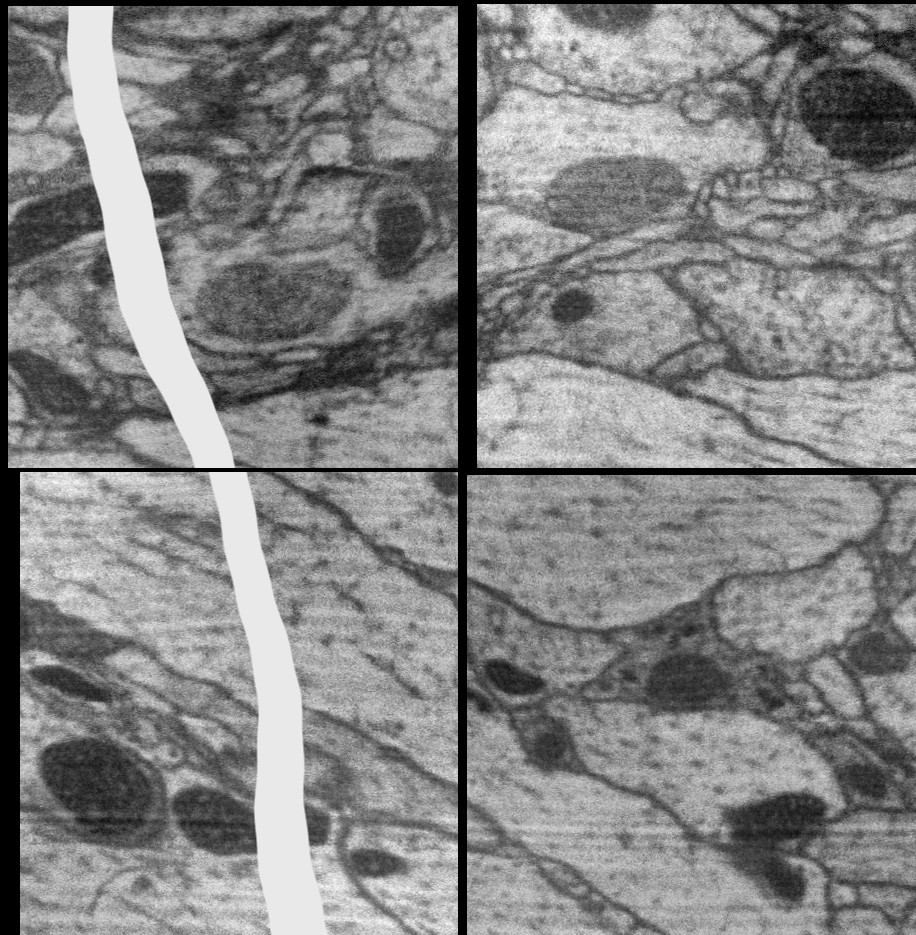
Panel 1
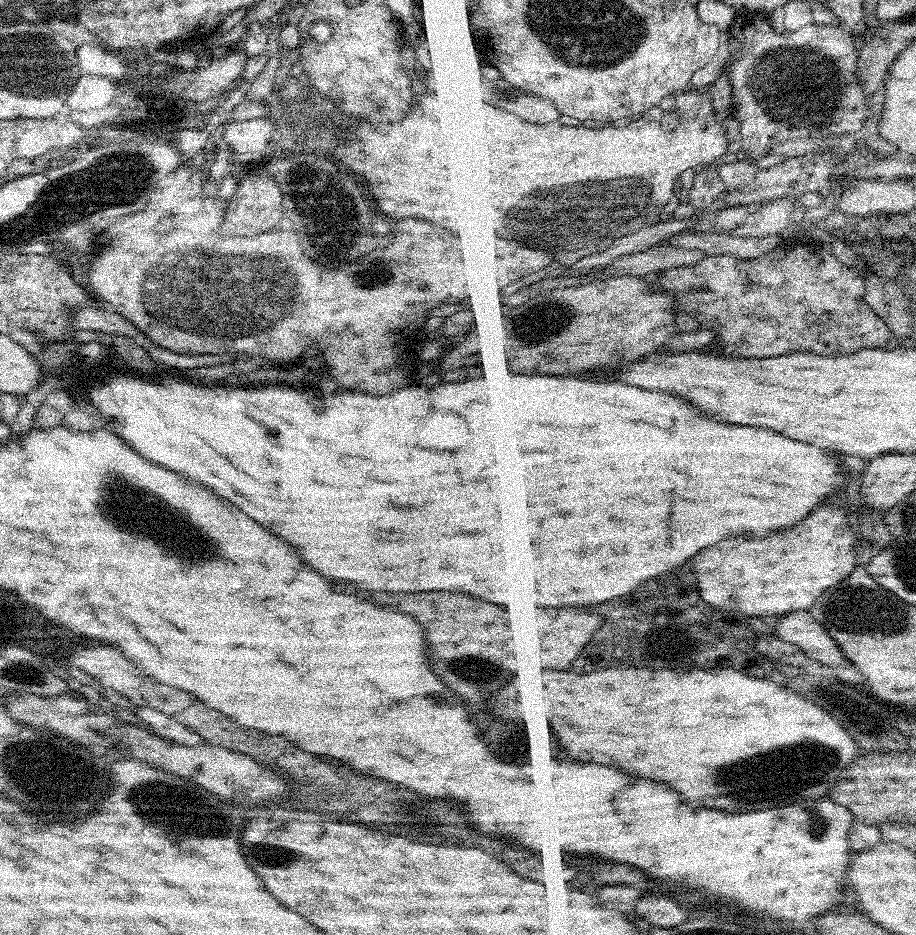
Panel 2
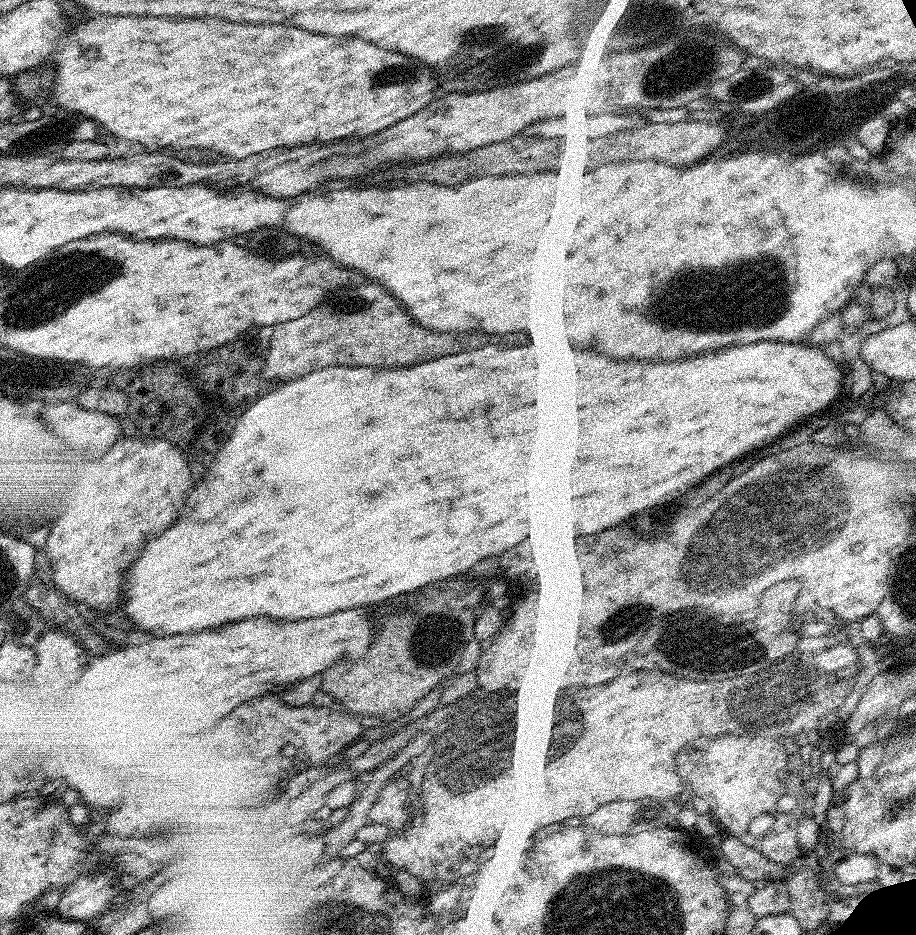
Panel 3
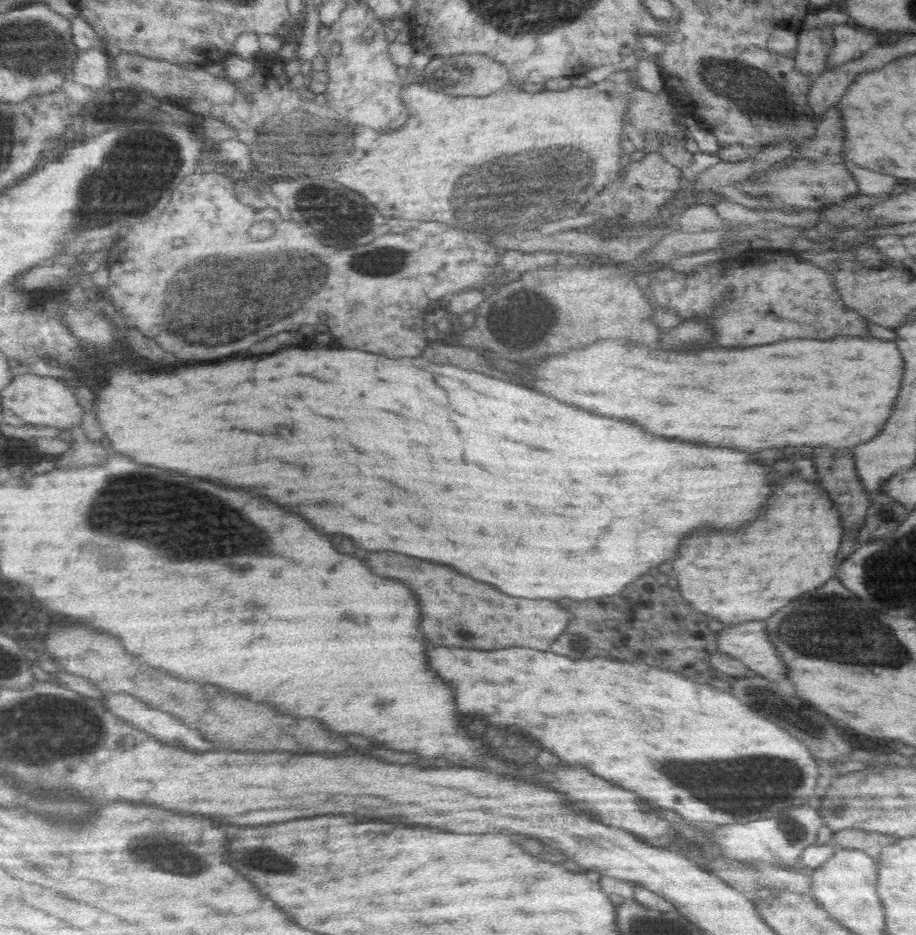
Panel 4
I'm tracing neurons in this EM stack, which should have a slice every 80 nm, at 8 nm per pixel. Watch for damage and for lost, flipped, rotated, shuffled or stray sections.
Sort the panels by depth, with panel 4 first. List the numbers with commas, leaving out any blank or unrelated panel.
4, 3, 2, 1

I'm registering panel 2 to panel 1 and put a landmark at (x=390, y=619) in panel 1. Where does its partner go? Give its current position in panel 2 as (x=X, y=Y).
(x=342, y=645)

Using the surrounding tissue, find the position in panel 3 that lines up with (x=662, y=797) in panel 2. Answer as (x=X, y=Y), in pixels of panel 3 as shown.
(x=138, y=239)

